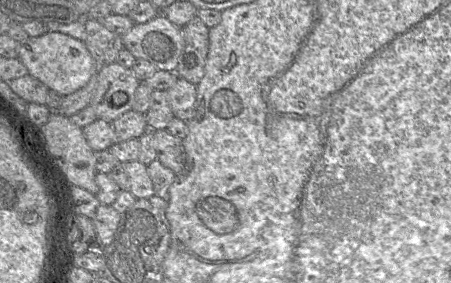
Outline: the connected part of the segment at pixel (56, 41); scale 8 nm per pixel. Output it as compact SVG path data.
M54 31L18 42L18 58L27 68L29 75L61 97L73 94L86 86L99 68L83 41Z

